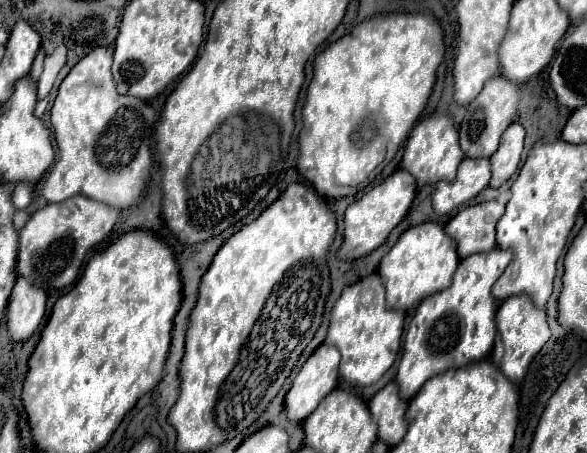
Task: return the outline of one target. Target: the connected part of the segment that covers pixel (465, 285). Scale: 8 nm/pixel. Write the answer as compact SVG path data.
M501 248L463 258L453 276L453 284L443 292L427 296L417 306L405 334L403 356L395 376L401 396L405 400L413 398L423 382L429 380L433 374L441 374L447 368L465 366L477 358L487 358L491 354L497 334L495 314L499 306L491 294L491 288L509 266L511 258L513 250Z

